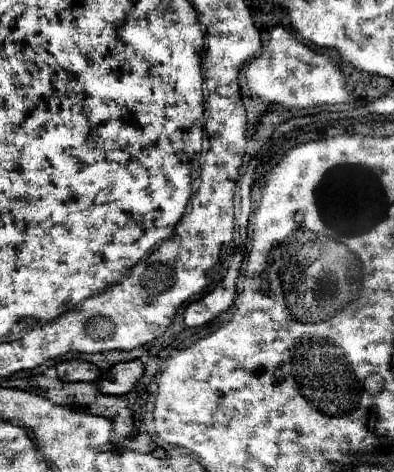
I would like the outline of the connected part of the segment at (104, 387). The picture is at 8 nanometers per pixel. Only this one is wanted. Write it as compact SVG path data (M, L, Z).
M140 359L118 363L102 375L98 387L106 395L126 395L134 389L142 373L144 373L144 365Z

